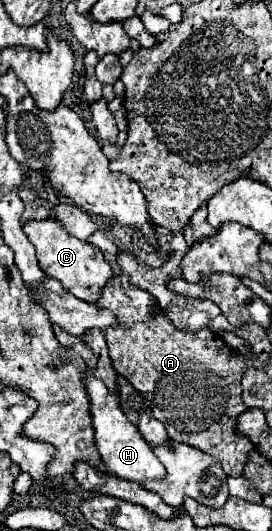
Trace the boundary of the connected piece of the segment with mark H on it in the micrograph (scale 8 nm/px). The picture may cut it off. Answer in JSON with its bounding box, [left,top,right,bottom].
[84,375,166,483]

